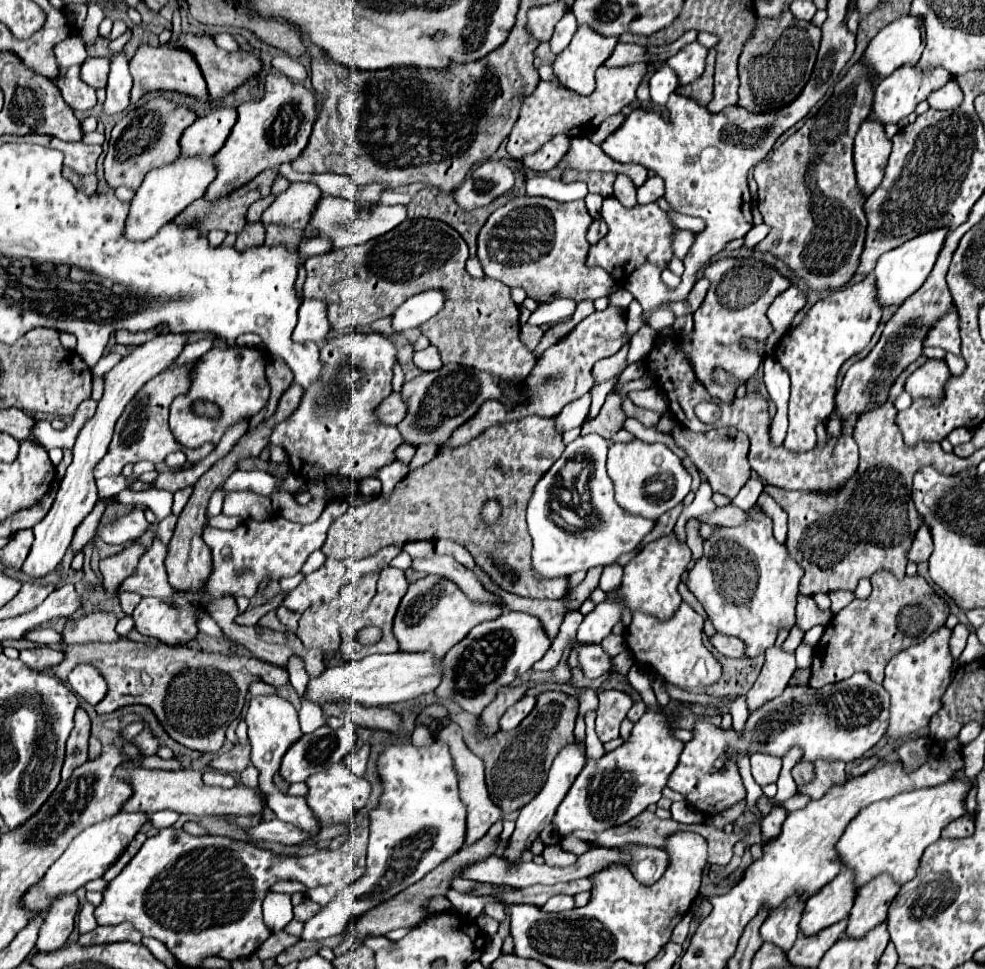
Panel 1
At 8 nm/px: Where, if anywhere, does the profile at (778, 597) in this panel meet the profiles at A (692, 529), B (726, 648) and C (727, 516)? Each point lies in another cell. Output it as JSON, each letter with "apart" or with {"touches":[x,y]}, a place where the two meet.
{"A":{"touches":[702,552]},"B":{"touches":[735,636]},"C":{"touches":[738,524]}}

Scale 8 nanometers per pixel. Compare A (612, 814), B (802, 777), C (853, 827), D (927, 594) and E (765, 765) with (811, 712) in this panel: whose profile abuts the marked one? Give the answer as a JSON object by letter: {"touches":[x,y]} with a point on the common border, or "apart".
{"A":{"touches":[677,764]},"B":{"touches":[806,762]},"C":"apart","D":{"touches":[846,678]},"E":{"touches":[766,754]}}

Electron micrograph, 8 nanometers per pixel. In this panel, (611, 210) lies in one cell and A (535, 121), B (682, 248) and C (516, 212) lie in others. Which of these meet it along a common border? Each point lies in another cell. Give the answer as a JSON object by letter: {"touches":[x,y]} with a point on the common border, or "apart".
{"A":"apart","B":{"touches":[671,243]},"C":{"touches":[601,268]}}

